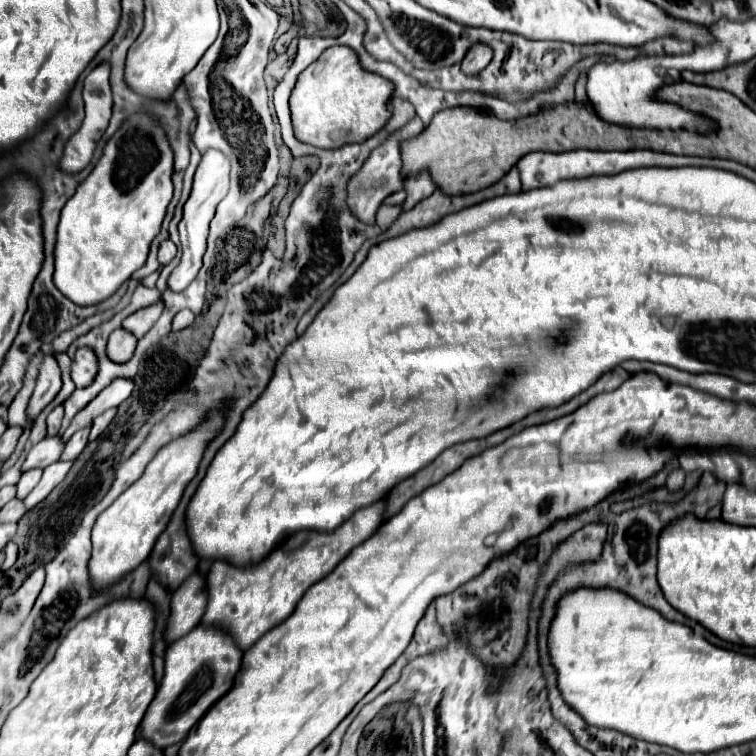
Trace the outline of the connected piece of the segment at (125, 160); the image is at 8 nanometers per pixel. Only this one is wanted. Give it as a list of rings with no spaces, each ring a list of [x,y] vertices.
[[[133,114],[107,142],[101,160],[77,192],[61,210],[55,244],[55,274],[53,284],[65,298],[77,302],[77,306],[95,306],[97,302],[113,296],[129,276],[139,270],[149,252],[151,240],[159,234],[165,208],[173,196],[173,152],[167,144],[163,128],[149,114]]]

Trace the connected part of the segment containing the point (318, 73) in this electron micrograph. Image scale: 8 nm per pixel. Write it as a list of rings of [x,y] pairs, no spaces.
[[[333,46],[327,48],[317,62],[307,66],[291,92],[289,108],[291,108],[291,122],[299,142],[335,150],[345,144],[365,142],[373,136],[391,116],[389,96],[391,96],[391,82],[365,72],[359,66],[357,54],[347,46]]]

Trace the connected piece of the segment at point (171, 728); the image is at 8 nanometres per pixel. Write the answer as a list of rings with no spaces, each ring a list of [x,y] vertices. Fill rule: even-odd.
[[[195,626],[187,636],[175,640],[165,652],[165,670],[153,704],[149,704],[149,710],[141,720],[141,738],[159,750],[181,742],[201,720],[201,714],[205,714],[231,688],[241,666],[241,656],[243,652],[233,638],[215,626]]]

